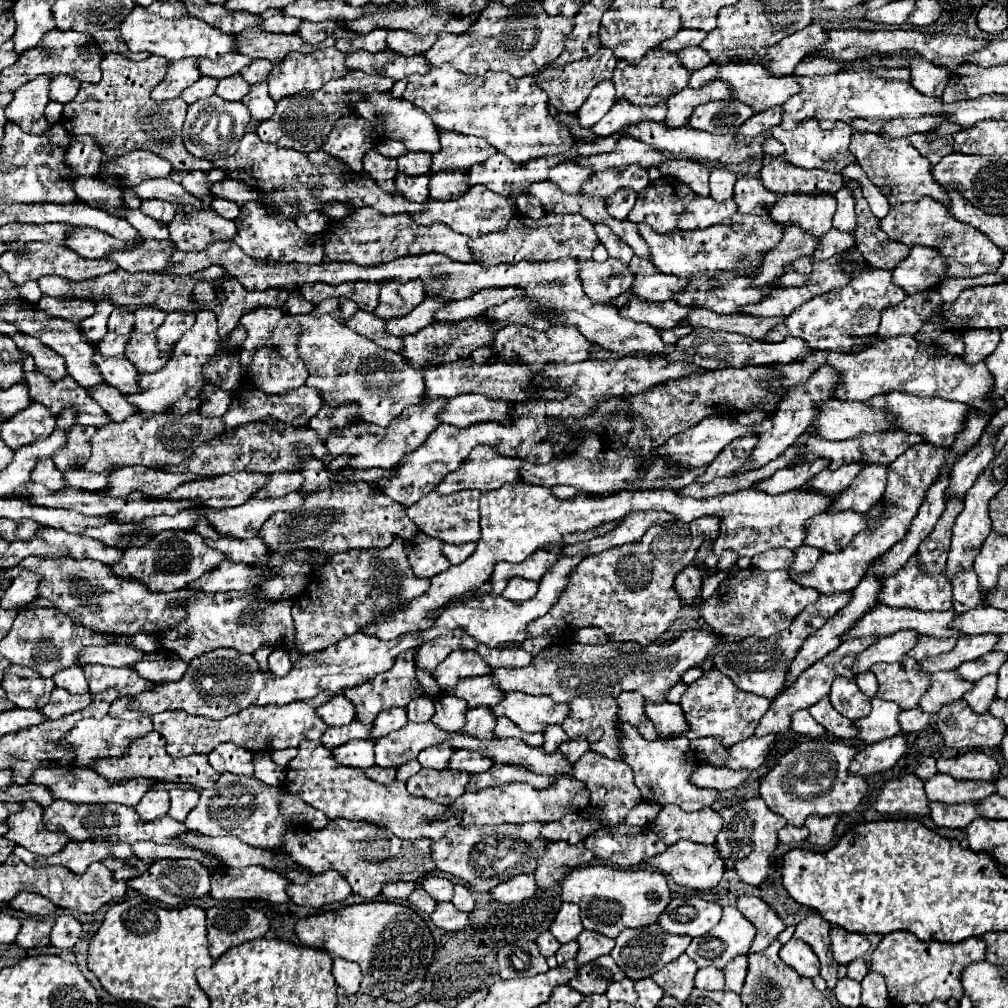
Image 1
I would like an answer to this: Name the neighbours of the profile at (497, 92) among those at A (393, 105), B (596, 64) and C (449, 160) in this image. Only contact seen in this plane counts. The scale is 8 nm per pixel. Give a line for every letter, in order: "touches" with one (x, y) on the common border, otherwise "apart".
A: touches (422, 110)
B: touches (545, 93)
C: touches (473, 135)

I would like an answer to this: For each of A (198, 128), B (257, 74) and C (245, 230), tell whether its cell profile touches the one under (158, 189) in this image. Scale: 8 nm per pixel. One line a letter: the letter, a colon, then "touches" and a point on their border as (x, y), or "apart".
A: apart
B: apart
C: apart

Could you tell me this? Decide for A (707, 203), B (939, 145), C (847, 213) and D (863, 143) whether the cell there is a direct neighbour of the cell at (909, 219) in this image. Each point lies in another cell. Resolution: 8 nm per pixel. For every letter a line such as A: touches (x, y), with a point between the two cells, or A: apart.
A: apart
B: apart
C: apart
D: touches (920, 199)

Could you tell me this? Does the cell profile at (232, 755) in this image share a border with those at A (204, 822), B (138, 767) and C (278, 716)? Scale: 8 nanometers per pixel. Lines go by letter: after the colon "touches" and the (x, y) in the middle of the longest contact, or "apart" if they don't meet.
A: touches (236, 773)
B: touches (211, 765)
C: touches (231, 743)

